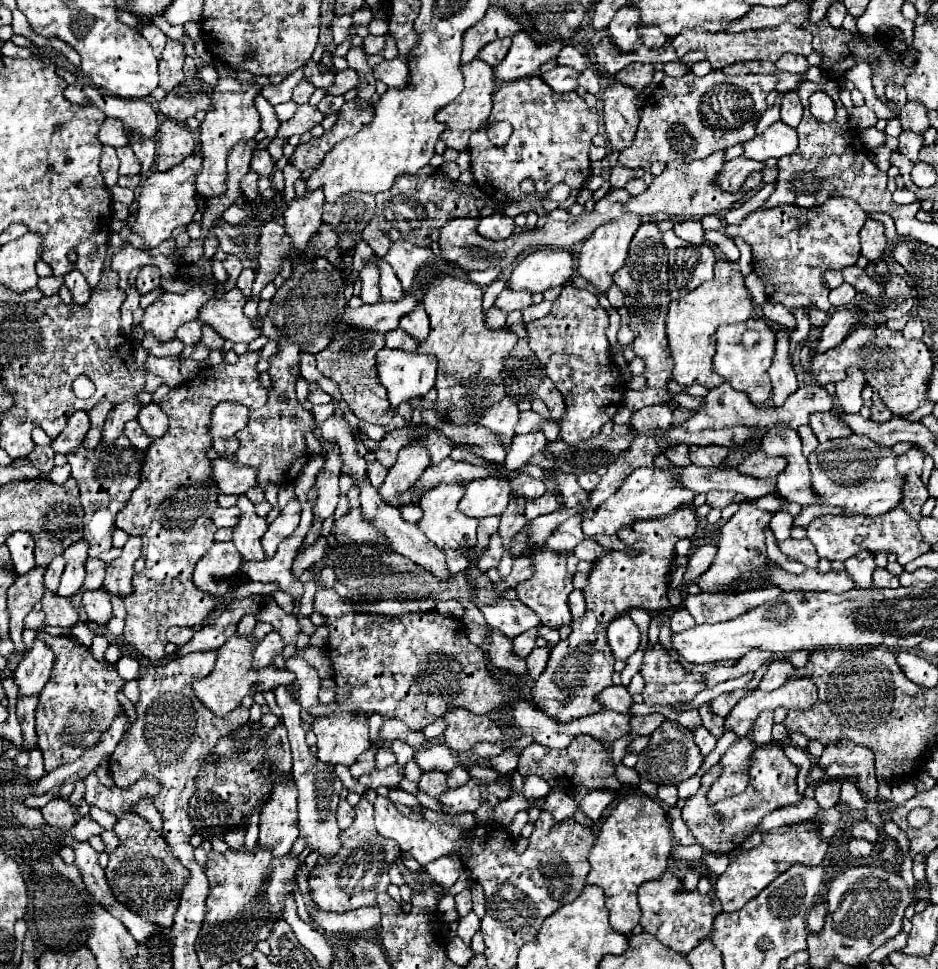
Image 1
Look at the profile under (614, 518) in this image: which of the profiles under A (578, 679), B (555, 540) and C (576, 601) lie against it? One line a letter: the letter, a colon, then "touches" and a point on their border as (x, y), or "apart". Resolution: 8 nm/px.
A: touches (649, 519)
B: touches (581, 528)
C: apart

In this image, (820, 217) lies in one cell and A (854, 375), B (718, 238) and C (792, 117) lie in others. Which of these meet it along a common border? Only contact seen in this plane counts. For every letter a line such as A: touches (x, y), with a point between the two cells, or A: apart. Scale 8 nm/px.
A: apart
B: touches (727, 234)
C: apart

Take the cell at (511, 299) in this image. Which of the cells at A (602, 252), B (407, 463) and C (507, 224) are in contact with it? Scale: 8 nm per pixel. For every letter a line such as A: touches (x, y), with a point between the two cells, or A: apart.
A: apart
B: apart
C: apart

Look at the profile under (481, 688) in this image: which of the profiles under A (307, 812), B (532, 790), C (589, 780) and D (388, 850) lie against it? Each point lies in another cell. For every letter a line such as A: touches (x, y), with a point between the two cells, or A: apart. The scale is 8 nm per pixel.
A: touches (324, 761)
B: apart
C: touches (572, 740)
D: apart

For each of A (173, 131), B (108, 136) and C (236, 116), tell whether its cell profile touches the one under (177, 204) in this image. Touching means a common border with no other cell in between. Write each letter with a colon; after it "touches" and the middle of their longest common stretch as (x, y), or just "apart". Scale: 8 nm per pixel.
A: touches (177, 164)
B: apart
C: touches (199, 172)

